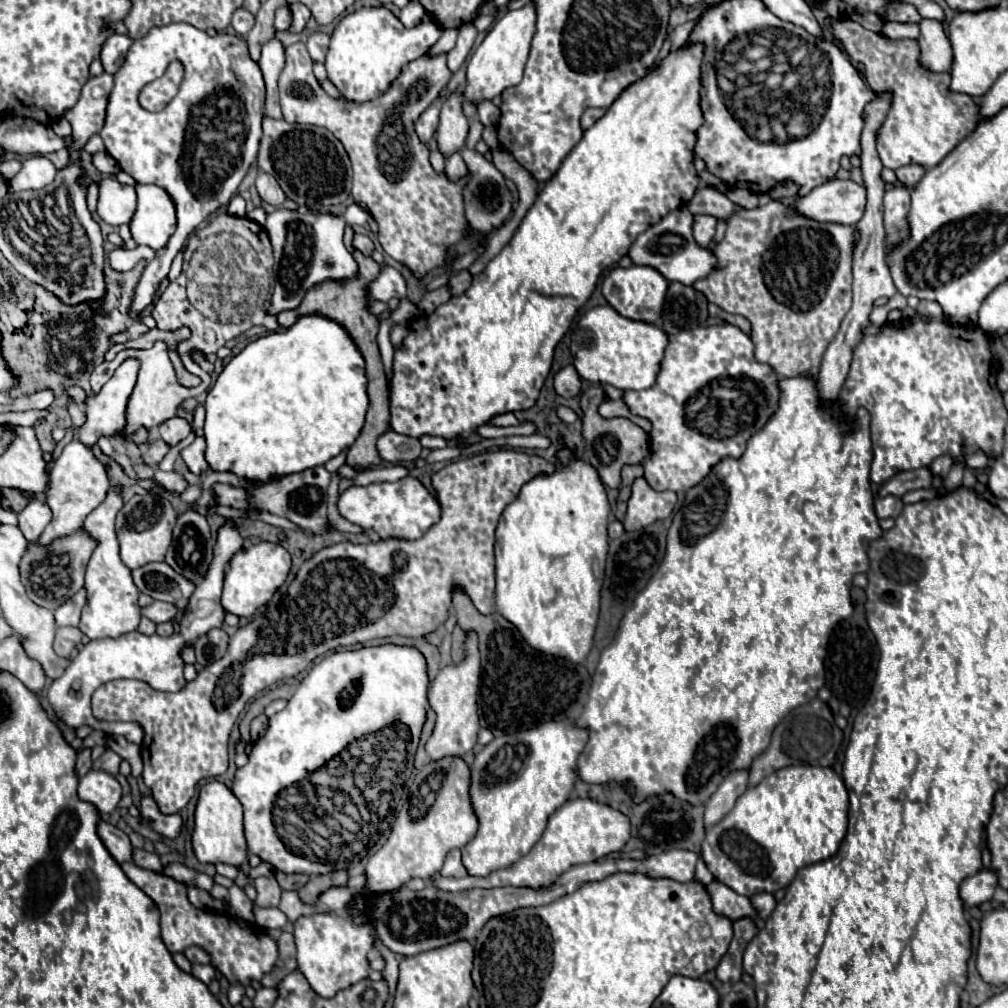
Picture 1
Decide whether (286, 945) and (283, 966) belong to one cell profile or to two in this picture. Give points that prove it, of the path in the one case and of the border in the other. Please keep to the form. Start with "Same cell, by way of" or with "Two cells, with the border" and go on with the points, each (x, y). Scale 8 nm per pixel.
Same cell, by way of (284, 956)

